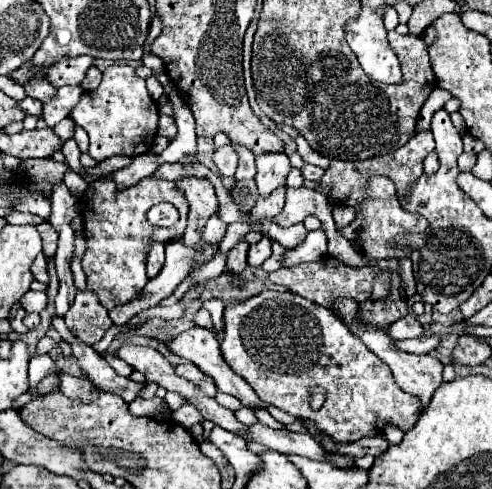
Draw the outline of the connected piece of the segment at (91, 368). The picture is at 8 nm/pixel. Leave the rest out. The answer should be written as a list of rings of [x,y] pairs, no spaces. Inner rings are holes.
[[[53,318],[53,328],[61,334],[61,338],[71,346],[73,356],[79,360],[79,366],[85,374],[87,380],[91,380],[91,384],[103,392],[111,392],[121,396],[127,404],[131,400],[137,398],[139,390],[143,388],[143,384],[135,384],[131,378],[123,378],[119,374],[115,374],[115,370],[107,364],[105,358],[101,358],[91,346],[85,346],[81,342],[75,340],[75,336],[71,336],[71,332],[67,330],[63,318]]]

